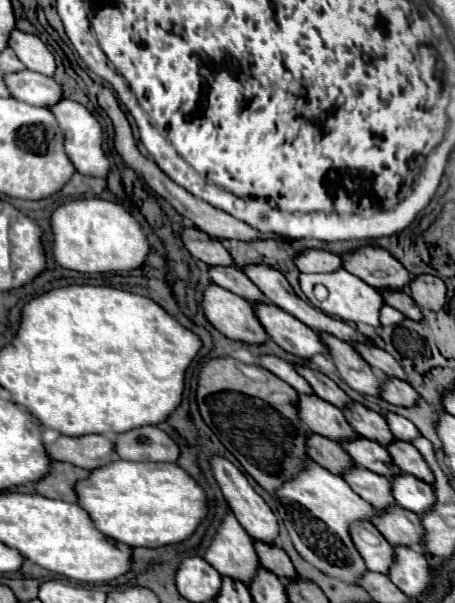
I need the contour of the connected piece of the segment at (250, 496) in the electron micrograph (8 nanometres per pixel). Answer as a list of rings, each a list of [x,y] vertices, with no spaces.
[[[214,457],[212,459],[212,469],[214,469],[216,481],[220,483],[220,489],[222,489],[224,497],[226,497],[226,501],[230,503],[236,519],[248,531],[248,535],[252,539],[256,539],[256,541],[266,541],[266,545],[276,545],[276,539],[280,535],[278,519],[276,519],[274,511],[266,505],[266,501],[252,489],[252,485],[244,477],[244,473],[238,467],[234,467],[230,461],[226,461],[224,457]]]

